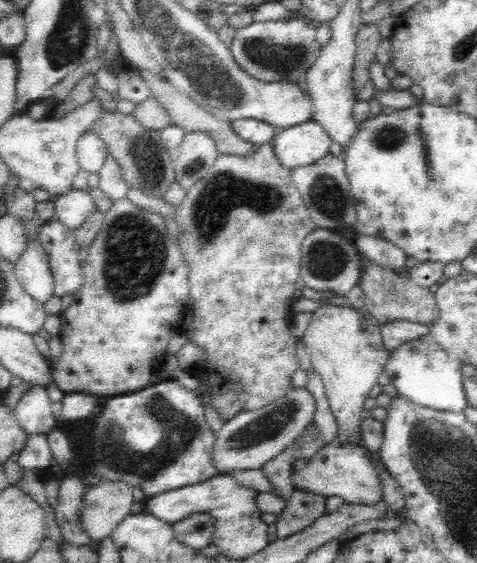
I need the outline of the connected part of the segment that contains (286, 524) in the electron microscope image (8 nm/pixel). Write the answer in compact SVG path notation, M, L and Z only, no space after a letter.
M296 489L274 523L277 539L287 538L311 526L325 513L326 497Z

